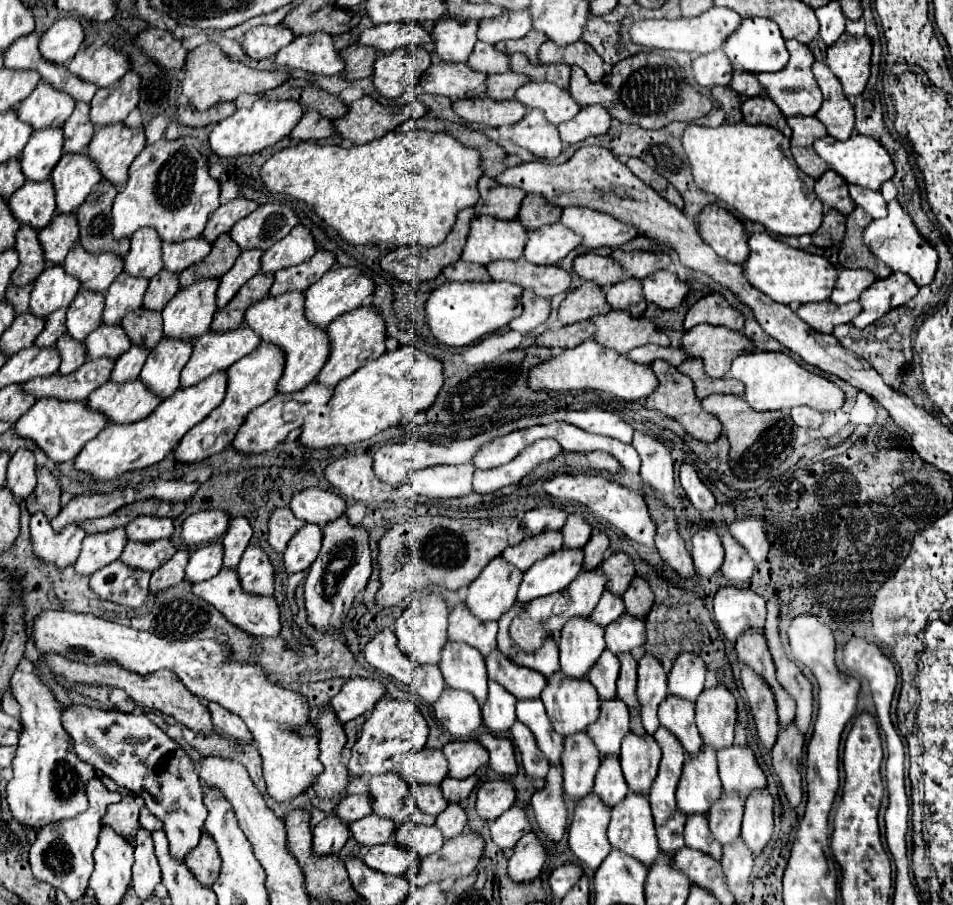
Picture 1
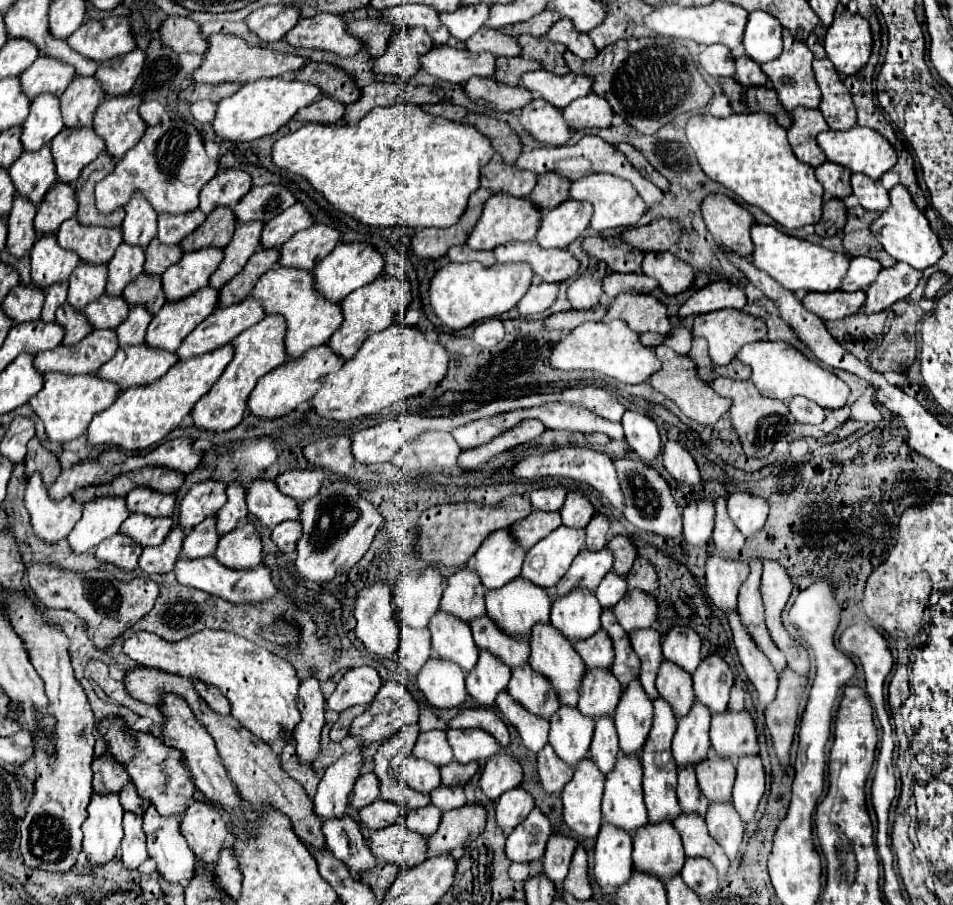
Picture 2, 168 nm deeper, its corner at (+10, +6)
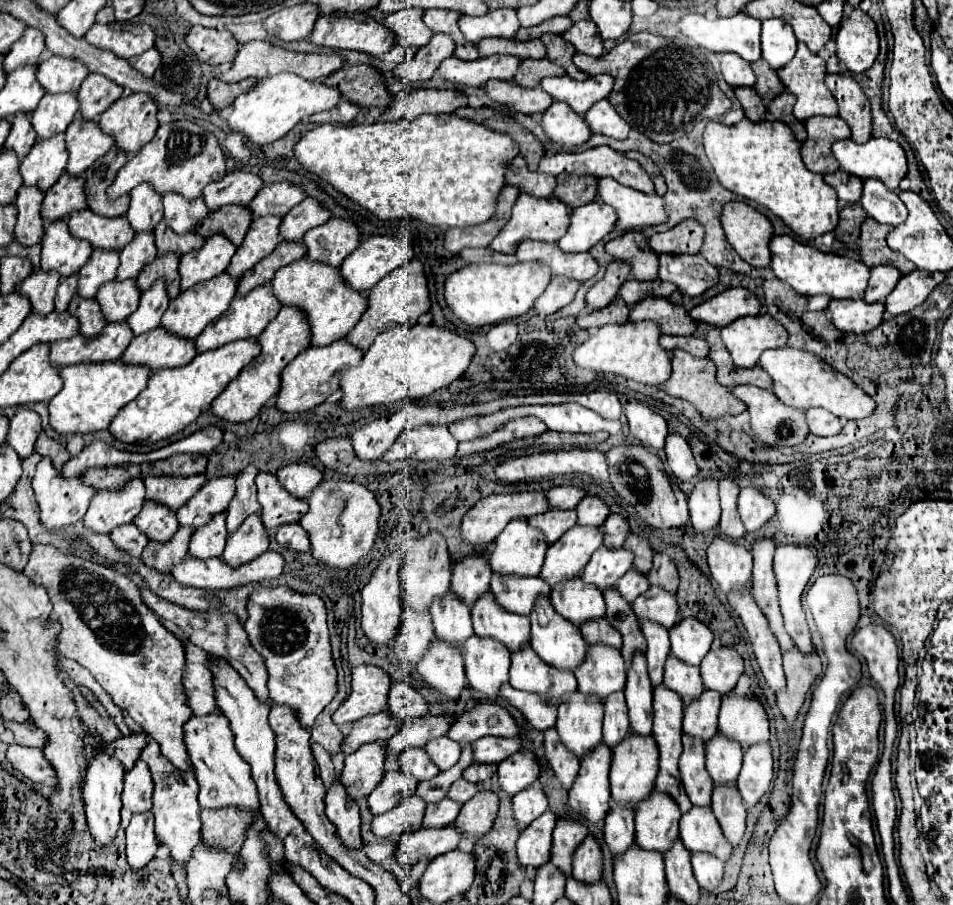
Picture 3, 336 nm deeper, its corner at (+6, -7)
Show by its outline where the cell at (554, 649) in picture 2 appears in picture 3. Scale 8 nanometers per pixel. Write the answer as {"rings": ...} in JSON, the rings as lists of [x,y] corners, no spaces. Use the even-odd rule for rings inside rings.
{"rings":[[[549,597],[537,599],[537,603],[533,605],[533,615],[529,617],[531,617],[531,647],[545,663],[557,669],[571,669],[571,671],[583,663],[587,643],[581,639],[579,627],[573,627],[573,623],[565,623],[565,619],[561,619],[561,615],[553,611]]]}

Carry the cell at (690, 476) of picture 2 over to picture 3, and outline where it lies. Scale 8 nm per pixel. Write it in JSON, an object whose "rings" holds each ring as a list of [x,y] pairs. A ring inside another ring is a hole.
{"rings":[[[669,433],[665,439],[665,453],[667,453],[667,465],[673,475],[677,475],[681,481],[689,481],[699,473],[699,467],[693,459],[691,447],[685,437],[679,433]]]}

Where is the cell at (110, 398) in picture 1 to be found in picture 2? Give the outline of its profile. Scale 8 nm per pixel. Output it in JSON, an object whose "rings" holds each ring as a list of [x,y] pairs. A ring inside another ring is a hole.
{"rings":[[[125,346],[119,348],[117,354],[103,364],[95,376],[107,382],[115,382],[121,392],[147,386],[157,382],[173,364],[177,362],[177,354],[155,350],[151,346]]]}

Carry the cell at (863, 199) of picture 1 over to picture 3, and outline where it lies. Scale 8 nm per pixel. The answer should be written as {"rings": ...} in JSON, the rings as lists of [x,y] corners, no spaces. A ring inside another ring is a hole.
{"rings":[[[865,179],[861,205],[869,217],[887,225],[901,225],[907,219],[907,207],[895,191],[889,191],[879,179]]]}

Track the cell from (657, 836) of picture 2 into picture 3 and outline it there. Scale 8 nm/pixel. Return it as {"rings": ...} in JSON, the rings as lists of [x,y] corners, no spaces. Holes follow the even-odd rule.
{"rings":[[[653,789],[653,795],[635,811],[635,843],[641,849],[665,853],[679,835],[679,819],[681,811],[677,803]]]}

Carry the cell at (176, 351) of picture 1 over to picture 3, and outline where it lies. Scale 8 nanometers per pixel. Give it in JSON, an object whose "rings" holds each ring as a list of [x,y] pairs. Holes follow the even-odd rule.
{"rings":[[[225,271],[205,283],[197,283],[197,287],[189,289],[189,291],[181,291],[177,295],[177,299],[173,299],[167,307],[167,311],[163,313],[161,319],[161,327],[177,333],[179,337],[187,337],[187,339],[195,339],[211,321],[215,321],[219,315],[223,315],[231,303],[231,299],[237,295],[237,283],[239,279],[229,279],[229,275],[225,275]]]}

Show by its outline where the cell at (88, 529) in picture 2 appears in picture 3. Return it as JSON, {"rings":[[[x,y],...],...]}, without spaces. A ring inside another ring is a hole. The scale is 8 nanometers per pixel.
{"rings":[[[129,479],[121,489],[95,491],[85,513],[85,525],[97,533],[111,533],[123,523],[131,523],[145,499],[143,479]]]}

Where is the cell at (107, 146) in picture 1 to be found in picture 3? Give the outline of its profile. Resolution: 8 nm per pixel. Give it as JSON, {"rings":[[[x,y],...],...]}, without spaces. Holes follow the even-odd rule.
{"rings":[[[135,93],[117,99],[101,115],[99,125],[105,133],[115,137],[119,149],[123,149],[127,155],[133,155],[155,137],[159,127],[157,111],[159,109],[149,95]]]}

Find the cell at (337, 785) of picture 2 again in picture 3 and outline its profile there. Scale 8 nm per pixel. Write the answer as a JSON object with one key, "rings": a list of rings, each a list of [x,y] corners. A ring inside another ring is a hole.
{"rings":[[[379,741],[365,743],[345,757],[341,783],[347,787],[349,797],[359,801],[381,783],[383,761],[385,761],[385,743]]]}

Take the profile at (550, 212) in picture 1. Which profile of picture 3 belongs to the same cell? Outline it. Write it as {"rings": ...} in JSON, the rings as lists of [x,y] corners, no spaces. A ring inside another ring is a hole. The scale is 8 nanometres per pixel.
{"rings":[[[559,175],[553,195],[571,209],[575,209],[579,205],[591,203],[597,197],[597,187],[599,187],[597,181],[599,179],[581,177],[581,175]]]}

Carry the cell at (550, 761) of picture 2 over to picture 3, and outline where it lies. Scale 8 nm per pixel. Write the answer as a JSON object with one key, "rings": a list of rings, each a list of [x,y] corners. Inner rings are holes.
{"rings":[[[555,727],[545,731],[545,751],[547,751],[549,765],[553,767],[557,779],[569,789],[577,777],[579,759],[577,759],[577,755],[571,755],[571,751],[565,747],[565,743],[561,743]]]}

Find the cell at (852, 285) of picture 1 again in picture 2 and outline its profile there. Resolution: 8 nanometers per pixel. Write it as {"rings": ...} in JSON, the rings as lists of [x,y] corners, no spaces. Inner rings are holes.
{"rings":[[[867,256],[851,258],[849,270],[847,270],[845,278],[841,280],[839,290],[843,290],[843,292],[863,290],[877,278],[879,270],[881,270],[881,264],[877,260],[873,260],[873,258],[867,258]]]}

